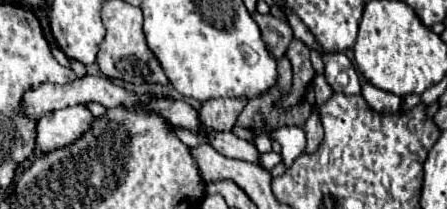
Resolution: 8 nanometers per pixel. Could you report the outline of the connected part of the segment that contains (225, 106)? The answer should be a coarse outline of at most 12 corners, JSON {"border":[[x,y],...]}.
{"border":[[213,99],[199,109],[209,129],[231,131],[247,101]]}

